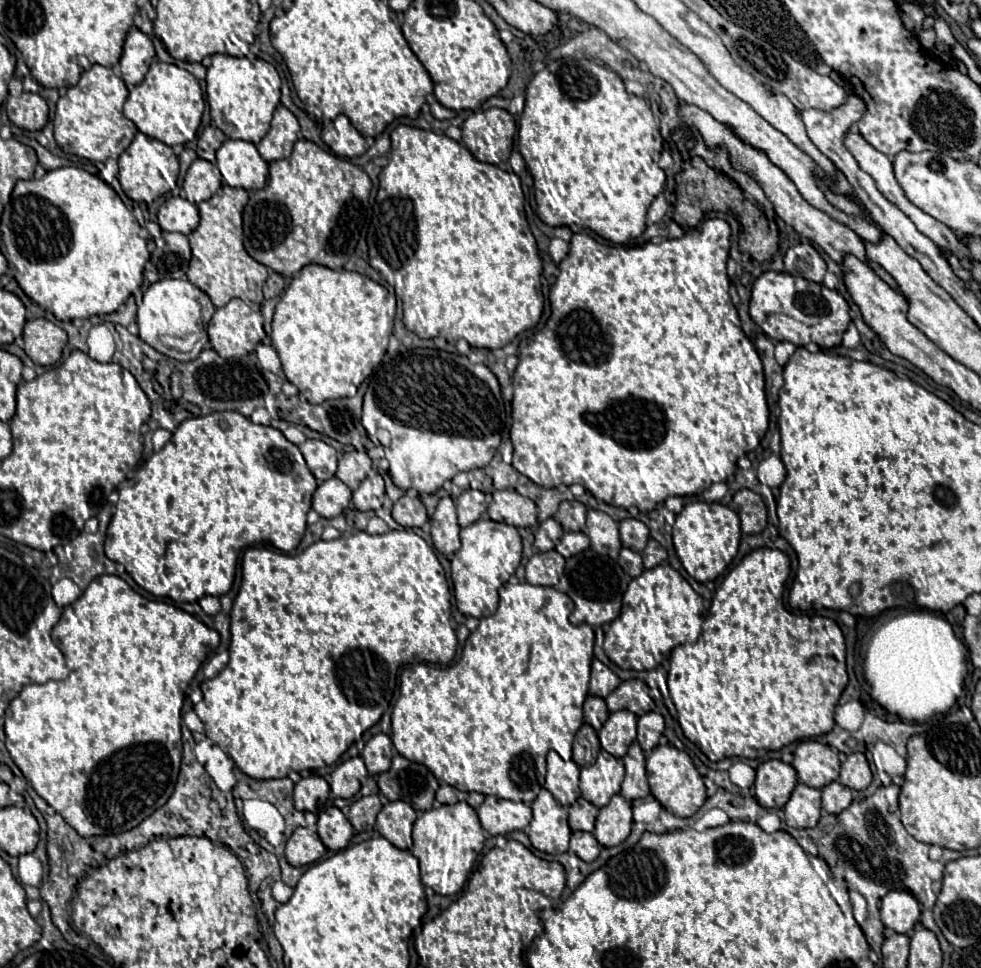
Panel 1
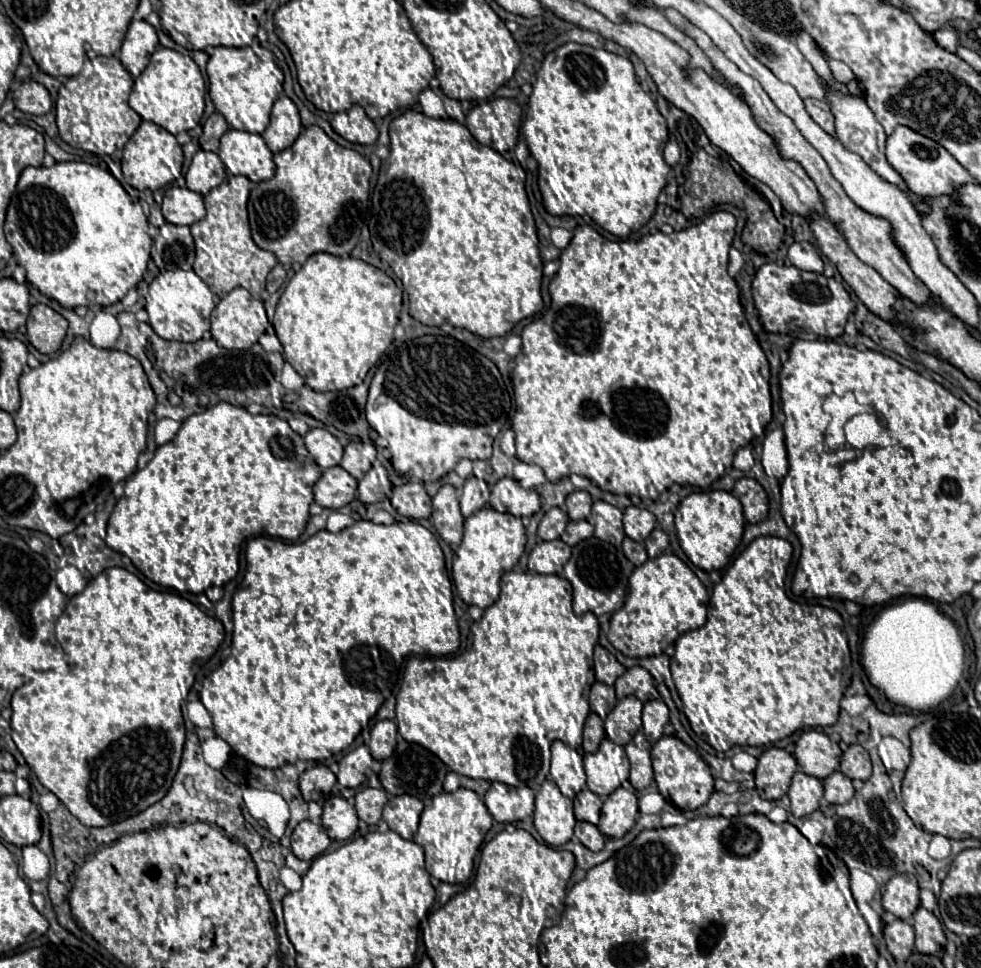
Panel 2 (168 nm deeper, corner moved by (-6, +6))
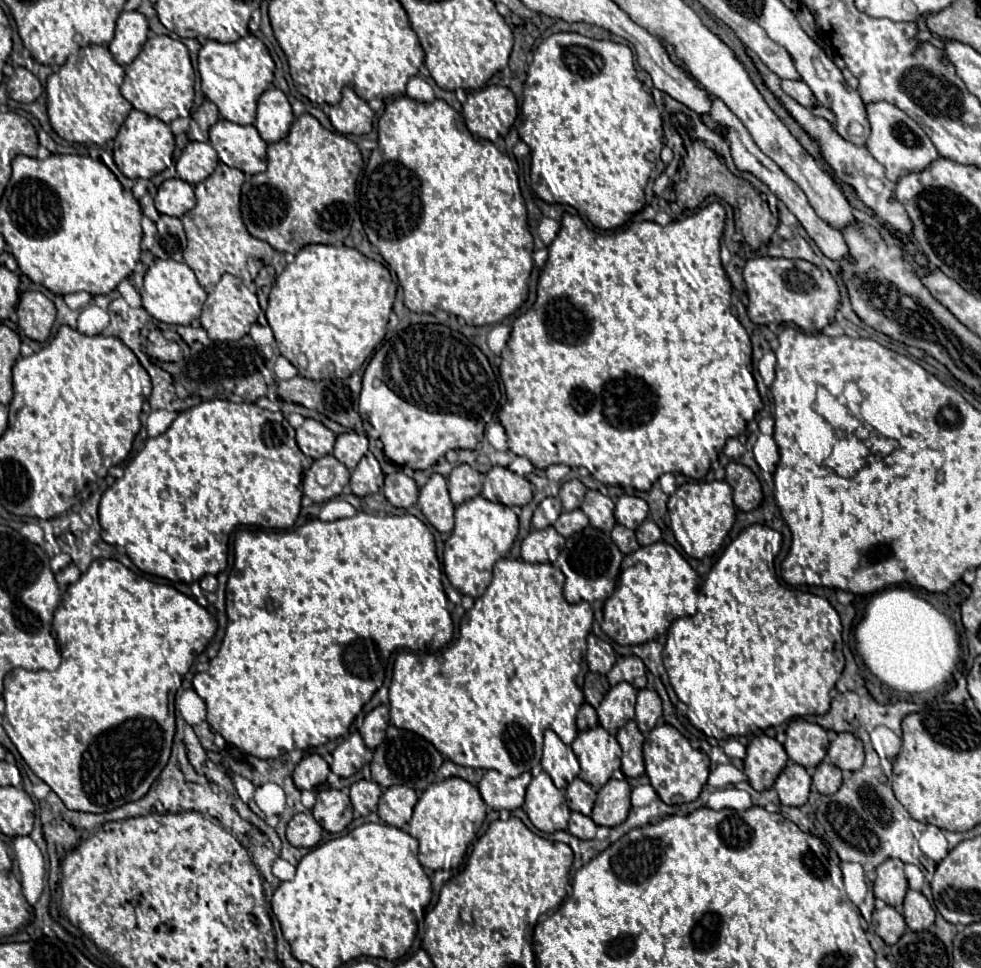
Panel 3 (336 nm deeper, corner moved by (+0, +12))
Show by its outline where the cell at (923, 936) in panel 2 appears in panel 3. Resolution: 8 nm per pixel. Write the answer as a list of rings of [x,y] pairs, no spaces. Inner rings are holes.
[[[909,890],[903,902],[903,918],[911,932],[927,932],[935,922],[935,912],[921,892]]]

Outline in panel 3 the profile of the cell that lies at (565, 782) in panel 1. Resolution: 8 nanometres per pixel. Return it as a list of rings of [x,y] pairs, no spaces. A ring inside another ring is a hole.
[[[551,730],[545,732],[545,746],[543,746],[541,766],[551,776],[553,784],[559,790],[565,790],[567,784],[571,780],[575,780],[577,774],[579,774],[579,760],[577,760],[577,756]]]

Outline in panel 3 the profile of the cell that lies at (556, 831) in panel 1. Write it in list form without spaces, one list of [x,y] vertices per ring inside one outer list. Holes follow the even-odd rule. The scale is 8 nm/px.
[[[545,772],[533,776],[531,784],[527,786],[523,810],[527,812],[531,824],[541,832],[551,834],[557,830],[567,830],[571,814],[567,798],[561,790],[555,788],[551,776],[547,776]]]

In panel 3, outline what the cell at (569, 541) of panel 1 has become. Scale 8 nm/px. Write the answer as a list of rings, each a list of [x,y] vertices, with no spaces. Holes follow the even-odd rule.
[[[577,508],[577,510],[571,510],[571,512],[561,512],[561,516],[559,516],[559,520],[553,524],[553,528],[555,528],[561,536],[569,538],[571,534],[581,532],[587,524],[589,524],[587,516]]]

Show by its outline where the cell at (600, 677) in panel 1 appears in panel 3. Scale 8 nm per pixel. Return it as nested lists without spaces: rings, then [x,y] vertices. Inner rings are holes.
[[[589,634],[587,644],[589,644],[589,650],[587,650],[589,670],[597,672],[597,674],[607,674],[615,664],[615,658],[617,658],[615,650],[611,648],[611,644],[603,642],[595,634]]]

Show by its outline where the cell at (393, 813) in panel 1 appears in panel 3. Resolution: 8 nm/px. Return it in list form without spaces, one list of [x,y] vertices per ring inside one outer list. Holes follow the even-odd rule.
[[[407,786],[387,788],[379,800],[379,818],[395,828],[405,828],[411,820],[417,794]]]

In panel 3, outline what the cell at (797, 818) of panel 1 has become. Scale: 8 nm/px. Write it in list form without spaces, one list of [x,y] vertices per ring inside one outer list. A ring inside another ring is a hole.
[[[787,762],[775,782],[775,790],[783,806],[803,806],[811,792],[811,776],[803,766]]]

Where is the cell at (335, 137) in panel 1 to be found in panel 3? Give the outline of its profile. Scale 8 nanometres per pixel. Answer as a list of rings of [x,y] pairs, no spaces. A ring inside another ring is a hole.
[[[343,88],[343,100],[328,113],[331,124],[342,134],[369,134],[373,126],[373,110],[351,88]]]

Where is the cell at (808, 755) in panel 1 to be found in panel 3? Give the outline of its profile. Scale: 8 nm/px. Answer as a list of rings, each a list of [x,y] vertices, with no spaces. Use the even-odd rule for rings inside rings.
[[[799,718],[789,724],[787,740],[783,746],[787,756],[795,764],[805,768],[815,768],[827,756],[829,736],[827,736],[827,730],[823,730],[819,724]]]

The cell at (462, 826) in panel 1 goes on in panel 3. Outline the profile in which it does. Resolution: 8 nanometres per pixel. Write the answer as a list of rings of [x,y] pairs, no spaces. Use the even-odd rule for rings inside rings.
[[[447,778],[431,784],[413,808],[407,832],[419,840],[419,862],[431,870],[455,870],[463,864],[467,846],[485,820],[487,806],[479,790],[463,778]]]

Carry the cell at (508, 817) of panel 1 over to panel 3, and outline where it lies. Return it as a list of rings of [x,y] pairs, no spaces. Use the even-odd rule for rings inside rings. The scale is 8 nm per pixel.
[[[487,770],[479,782],[479,794],[493,810],[517,810],[523,806],[525,790],[531,782],[531,774],[517,778],[505,778],[495,770]]]

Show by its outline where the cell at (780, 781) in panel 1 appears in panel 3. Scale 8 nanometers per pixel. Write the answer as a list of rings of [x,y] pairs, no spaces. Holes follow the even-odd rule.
[[[769,736],[753,738],[747,746],[747,758],[745,758],[745,774],[749,784],[761,792],[773,788],[777,776],[787,766],[787,752],[785,748]]]

